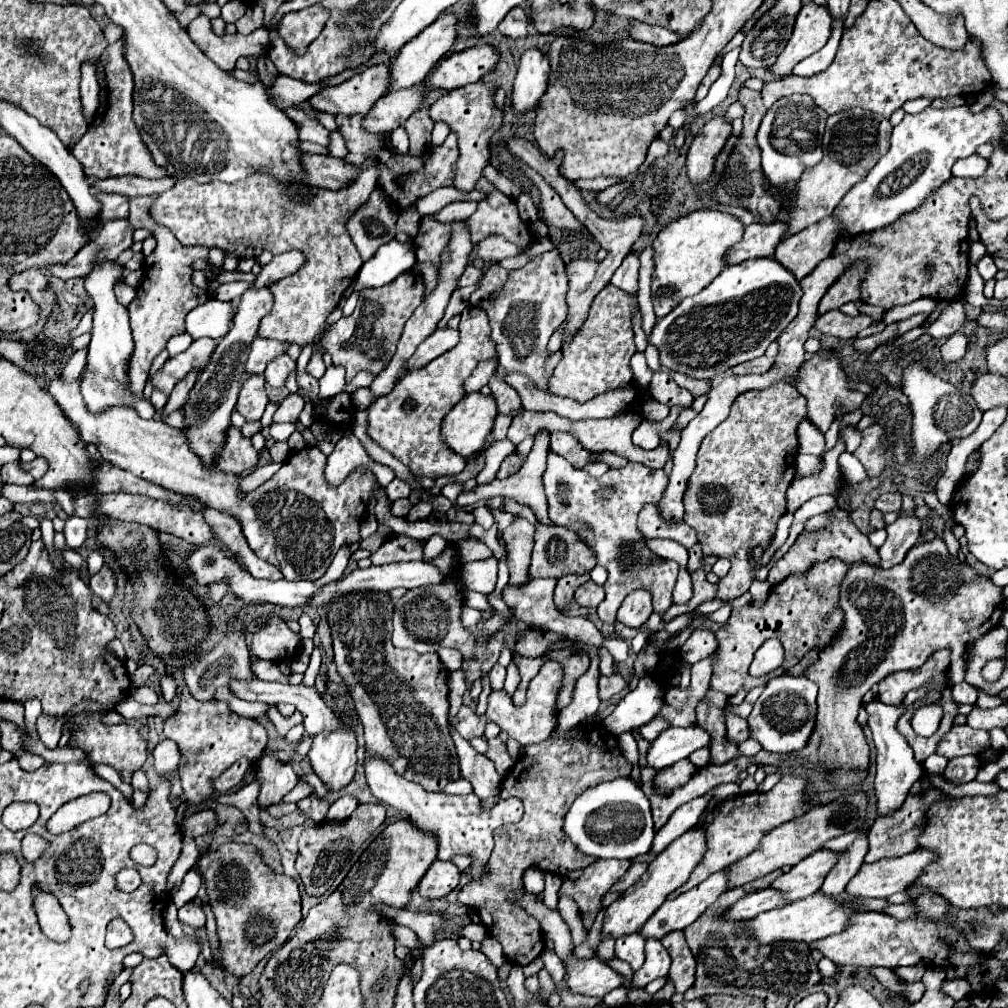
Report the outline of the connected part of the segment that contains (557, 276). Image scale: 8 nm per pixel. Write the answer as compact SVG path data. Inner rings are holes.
M558 251L538 255L518 271L506 271L498 265L486 271L480 289L472 295L470 303L474 307L482 307L490 317L492 341L496 343L500 359L496 377L504 379L506 373L520 371L526 373L540 389L548 389L548 377L544 375L544 359L548 357L546 345L566 317L566 291L568 277Z

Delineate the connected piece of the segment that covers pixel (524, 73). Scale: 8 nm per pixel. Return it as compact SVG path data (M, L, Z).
M536 47L526 49L520 57L512 93L512 107L516 113L524 113L538 105L538 99L546 93L548 75L550 75L550 63L546 55Z

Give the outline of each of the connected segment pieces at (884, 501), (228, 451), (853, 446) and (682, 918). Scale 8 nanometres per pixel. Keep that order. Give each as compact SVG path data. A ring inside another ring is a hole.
M882 493L876 499L876 509L880 509L882 513L888 513L888 511L898 513L902 509L902 495L898 495L898 493Z
M230 427L226 435L226 445L218 457L216 467L222 473L242 477L246 469L254 469L256 463L258 463L258 451L252 447L250 439L242 437L242 433L236 427Z
M848 427L848 429L844 429L842 439L846 441L846 451L848 451L848 453L854 453L854 451L858 449L858 445L860 445L862 435L856 431L856 427Z
M726 871L710 875L706 881L694 889L678 895L672 901L666 901L642 927L644 939L662 939L666 933L682 931L692 925L704 911L710 907L720 893L726 891Z

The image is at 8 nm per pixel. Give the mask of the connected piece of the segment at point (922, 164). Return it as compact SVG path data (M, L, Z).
M968 105L954 107L954 109L934 109L926 107L922 113L906 115L900 125L894 127L892 139L890 139L890 151L874 165L874 169L858 183L850 193L846 193L842 205L834 209L834 217L840 223L840 231L846 237L856 237L860 233L868 233L874 229L880 229L882 225L888 225L896 221L898 217L910 213L916 209L934 189L938 189L944 181L952 177L950 169L952 165L962 159L970 157L982 143L990 143L992 139L1002 139L1006 133L1006 127L1002 125L1000 113L996 109L984 109L980 113L970 113Z

